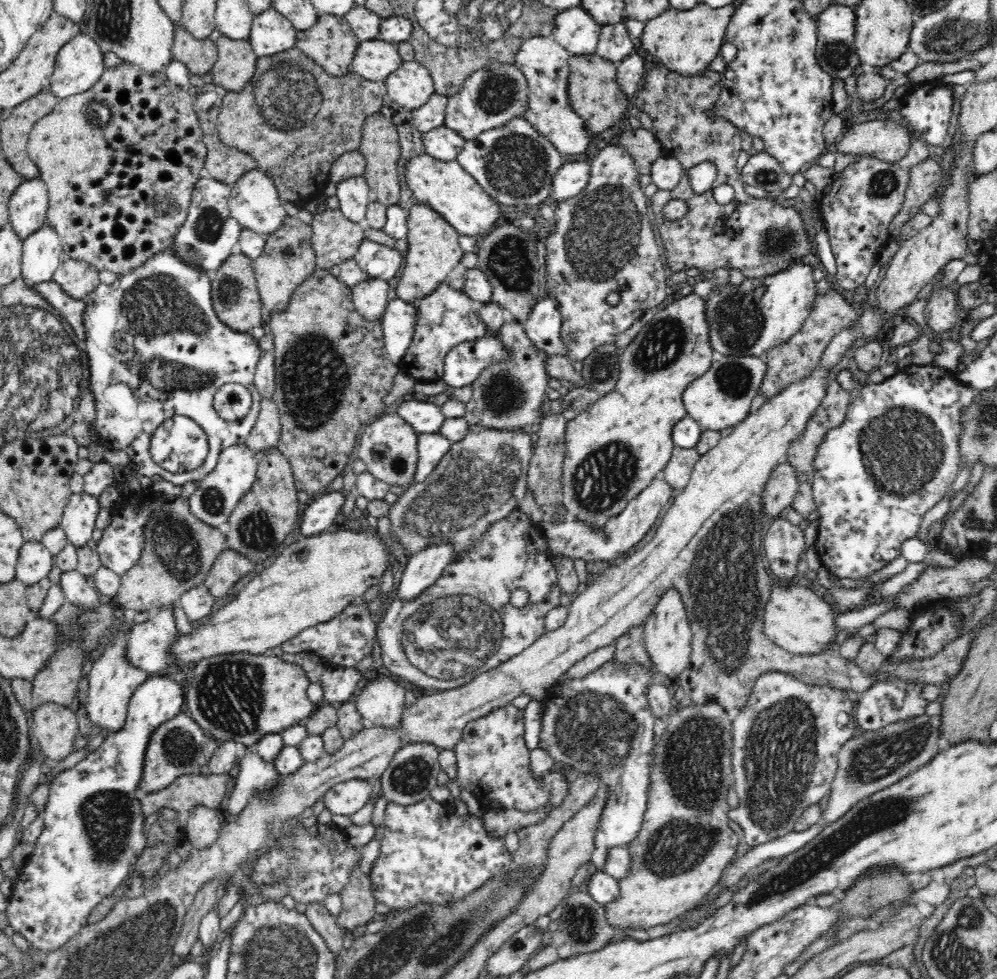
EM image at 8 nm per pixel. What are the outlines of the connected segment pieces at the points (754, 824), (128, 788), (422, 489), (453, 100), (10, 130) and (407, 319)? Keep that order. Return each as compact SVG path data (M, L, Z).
M766 672L759 676L748 704L739 710L740 714L732 721L732 764L740 808L732 810L730 818L742 827L751 848L789 834L805 808L823 804L834 776L838 775L837 754L859 729L855 722L855 702L850 701L846 691L805 683L785 672Z
M171 673L149 676L136 688L129 702L124 728L120 728L120 732L108 733L93 753L49 782L49 797L42 812L44 830L36 840L36 848L24 864L21 876L14 882L12 902L6 910L14 932L21 932L32 947L51 951L87 926L85 918L89 910L120 886L131 872L138 854L148 846L147 831L142 828L145 816L141 813L140 801L132 794L143 771L144 753L151 732L159 724L185 711L185 707L184 688Z
M469 425L466 436L450 445L431 475L424 482L413 482L398 490L396 502L389 506L387 517L390 519L390 536L393 542L401 544L404 556L412 557L434 544L449 544L454 551L453 562L462 560L492 524L508 516L522 502L528 490L528 468L534 453L534 441L535 436L529 429Z
M492 62L488 68L474 72L464 82L462 89L448 97L444 114L444 127L457 132L464 141L476 139L487 130L499 128L522 112L528 106L528 85L519 68L513 64Z
M50 90L42 91L7 112L1 122L1 155L26 179L40 172L27 152L32 125L52 112L59 100Z
M399 298L388 300L381 316L385 355L399 365L410 346L414 326L415 306Z

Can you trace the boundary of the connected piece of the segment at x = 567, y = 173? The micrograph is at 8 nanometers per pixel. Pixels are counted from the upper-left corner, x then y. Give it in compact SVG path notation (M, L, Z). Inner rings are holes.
M568 162L552 176L552 186L548 198L558 203L568 200L586 188L588 179L588 162Z

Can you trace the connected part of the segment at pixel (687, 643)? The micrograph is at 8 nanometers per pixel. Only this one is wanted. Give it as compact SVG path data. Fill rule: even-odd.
M674 591L668 592L656 604L653 614L643 626L644 646L653 668L660 674L662 680L673 684L676 677L686 670L691 659L691 637L690 625L686 611L682 604L682 597Z

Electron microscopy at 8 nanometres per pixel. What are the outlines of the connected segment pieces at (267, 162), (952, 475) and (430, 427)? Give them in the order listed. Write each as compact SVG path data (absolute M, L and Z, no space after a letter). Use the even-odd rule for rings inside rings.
M294 46L288 50L276 53L275 55L257 56L255 62L255 72L252 79L244 86L241 92L227 91L220 104L220 114L216 121L217 134L221 142L229 148L236 148L241 152L249 154L256 162L260 170L270 177L279 190L279 194L284 200L303 205L305 201L314 199L317 195L322 195L326 184L329 182L329 170L332 163L346 152L358 151L362 140L362 128L368 116L381 112L384 104L382 96L382 82L372 82L365 80L362 76L353 72L344 76L334 76L329 74L315 61L306 55L304 51Z
M910 365L898 370L894 376L887 378L880 384L869 382L860 384L853 393L852 402L848 405L844 420L824 435L813 460L813 499L817 508L818 532L815 540L815 550L822 567L838 579L864 579L878 570L885 568L900 555L901 544L919 533L920 518L943 499L947 486L954 481L958 474L959 452L957 449L957 436L961 431L959 412L979 395L978 390L959 384L953 380L950 372L931 368L931 365Z
M427 400L399 401L395 408L395 414L411 426L416 433L438 433L440 425L445 421L440 407Z

